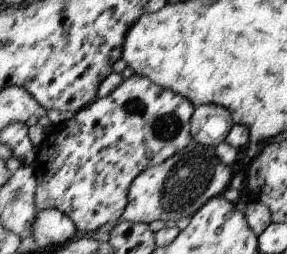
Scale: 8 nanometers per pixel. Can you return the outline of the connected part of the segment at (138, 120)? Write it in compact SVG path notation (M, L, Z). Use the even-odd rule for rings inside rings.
M134 74L130 78L127 78L127 80L123 80L123 82L121 82L121 84L119 84L119 86L117 86L109 96L105 96L105 98L96 98L96 100L92 101L86 108L83 108L81 111L73 114L72 117L69 117L69 120L58 125L54 125L50 131L46 132L43 141L38 146L35 160L36 166L33 168L36 172L37 180L37 187L34 196L37 210L41 211L49 208L58 209L75 224L79 235L93 234L107 222L119 222L127 204L129 204L128 193L133 180L139 174L142 174L147 168L165 163L169 158L171 158L171 156L182 152L193 141L190 132L190 123L191 118L195 113L195 108L196 107L187 98L172 92L170 89L165 89L154 84L146 77Z

